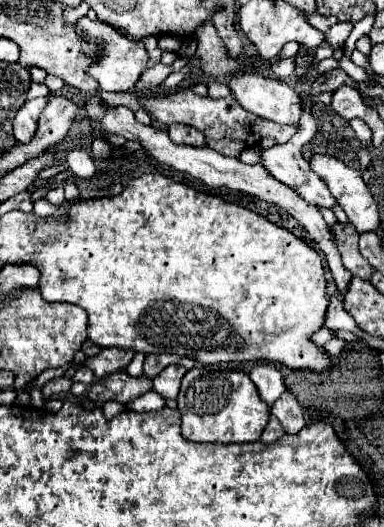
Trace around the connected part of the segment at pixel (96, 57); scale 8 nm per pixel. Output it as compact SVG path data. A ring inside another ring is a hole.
M82 16L76 22L76 32L82 38L82 50L92 60L88 66L88 74L98 82L100 90L106 92L128 92L138 82L142 70L148 66L148 54L142 42L130 42L120 32L116 32L110 24L104 24L100 20L90 20L88 16Z

